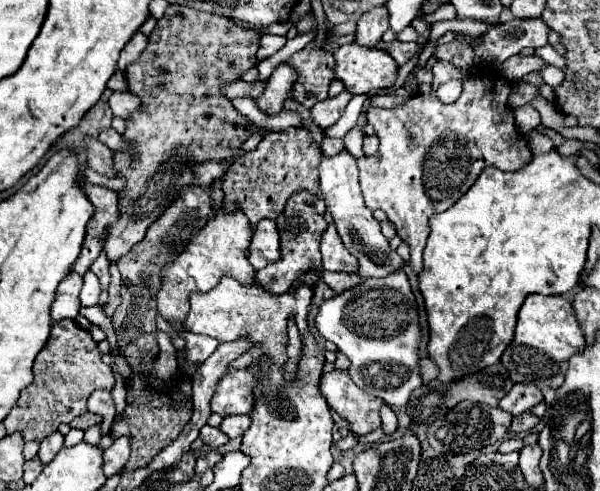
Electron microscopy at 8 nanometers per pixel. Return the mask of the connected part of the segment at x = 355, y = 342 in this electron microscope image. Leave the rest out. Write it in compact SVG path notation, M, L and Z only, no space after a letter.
M404 270L384 278L368 278L350 290L320 304L316 328L322 338L336 344L338 352L350 360L350 378L366 392L378 396L388 406L406 406L412 390L420 388L418 344L420 324L416 300Z

